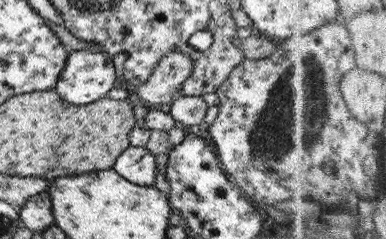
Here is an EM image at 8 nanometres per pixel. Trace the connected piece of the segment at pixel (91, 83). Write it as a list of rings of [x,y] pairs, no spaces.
[[[70,50],[55,92],[72,105],[86,105],[117,86],[111,58],[102,51]]]

